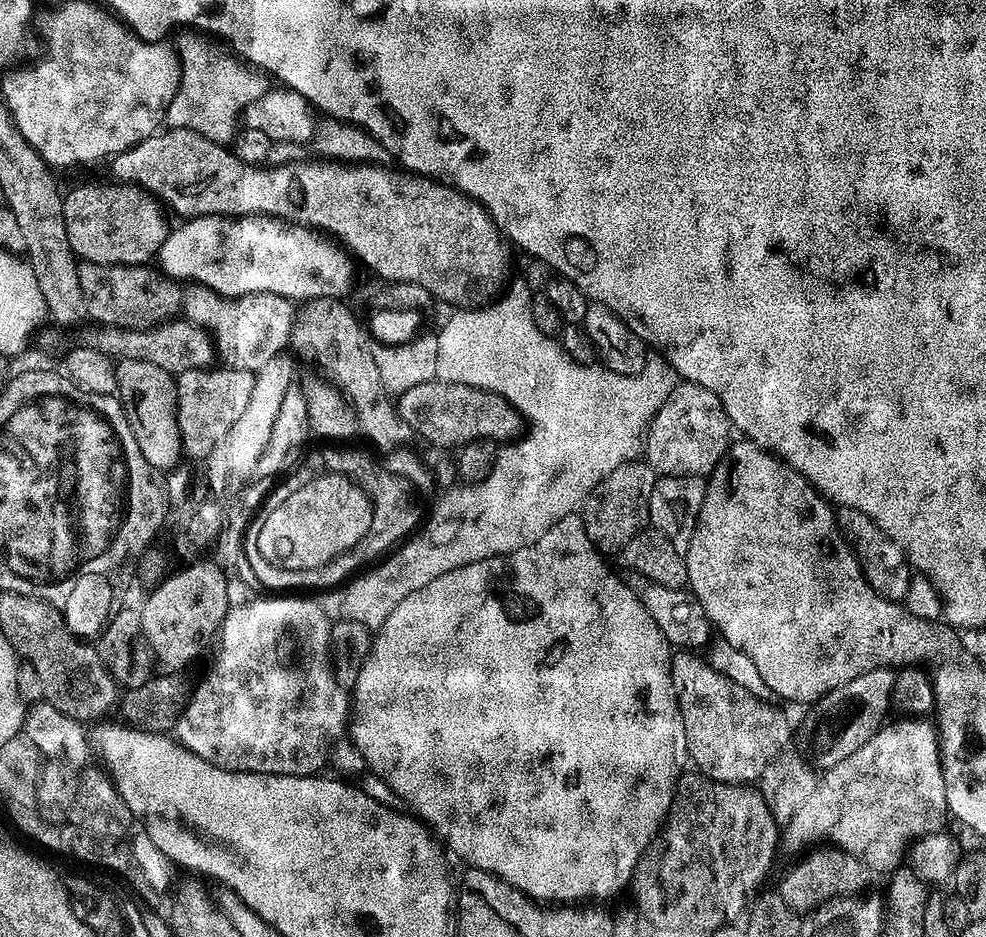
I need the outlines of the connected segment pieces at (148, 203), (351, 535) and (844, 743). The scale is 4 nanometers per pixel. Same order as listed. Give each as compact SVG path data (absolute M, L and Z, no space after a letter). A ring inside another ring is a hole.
M107 182L108 184L80 184L67 189L64 196L64 221L70 246L81 261L90 260L96 264L145 264L159 253L162 242L166 242L170 223L160 209L157 197L147 188L135 182Z
M332 470L306 482L302 490L294 490L262 522L262 530L258 530L260 554L280 566L306 568L316 567L354 548L370 530L373 503L371 495L351 478L343 471Z
M891 667L871 668L858 678L842 682L834 690L825 692L811 705L812 713L807 713L808 732L812 735L812 748L820 755L821 765L831 766L842 762L849 754L854 754L858 746L870 742L870 738L889 719L888 707L896 696L896 675Z

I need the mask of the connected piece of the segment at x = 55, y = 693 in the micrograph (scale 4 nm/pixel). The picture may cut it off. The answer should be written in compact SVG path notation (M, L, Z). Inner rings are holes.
M26 594L20 598L20 648L16 655L23 658L41 679L44 700L53 704L62 714L81 722L95 721L103 712L117 703L118 681L100 661L100 653L87 639L68 629L63 616L53 604Z

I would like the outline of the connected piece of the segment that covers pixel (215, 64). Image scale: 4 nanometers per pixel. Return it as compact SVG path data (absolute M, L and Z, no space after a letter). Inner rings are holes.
M200 30L185 32L188 33L178 43L180 89L168 107L167 127L189 128L227 145L237 135L236 123L242 120L242 113L248 105L262 98L269 87L269 77L225 47L219 39Z

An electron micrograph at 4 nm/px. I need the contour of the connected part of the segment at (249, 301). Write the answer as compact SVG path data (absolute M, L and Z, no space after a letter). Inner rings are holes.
M196 282L184 288L183 311L187 319L193 324L198 324L202 328L210 330L210 335L215 345L229 356L233 365L255 370L271 358L271 356L281 355L288 344L288 339L292 336L292 327L298 324L298 308L287 296L279 296L273 292L257 292L255 290L245 291L245 296L223 296L220 292L215 292L204 282Z

